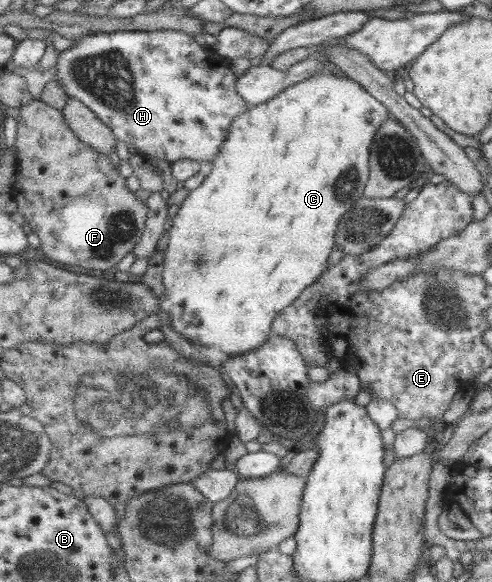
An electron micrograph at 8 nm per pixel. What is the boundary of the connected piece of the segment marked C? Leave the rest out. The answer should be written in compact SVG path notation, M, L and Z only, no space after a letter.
M329 70L320 71L306 81L291 85L272 100L239 115L232 122L229 138L223 143L223 148L213 163L213 170L200 187L190 191L173 219L172 227L168 229L169 243L165 251L164 271L164 287L167 294L164 298L171 319L171 329L192 341L196 349L218 347L227 356L247 353L264 345L273 334L272 324L276 317L290 308L304 290L310 287L310 283L314 284L314 279L324 269L324 263L334 243L334 231L338 231L339 220L362 195L370 175L369 149L372 138L376 129L389 117L387 109L359 82L350 77L334 76Z

